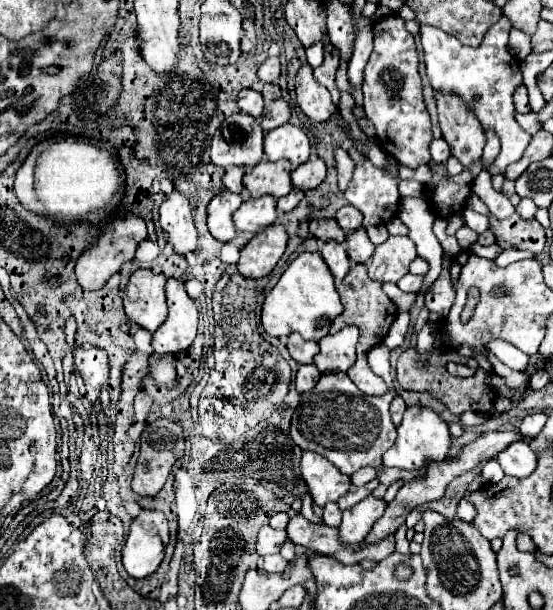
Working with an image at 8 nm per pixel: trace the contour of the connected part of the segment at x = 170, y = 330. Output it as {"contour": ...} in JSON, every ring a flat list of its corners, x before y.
{"contour":[[167,278,165,292,169,314,161,328,153,334,153,348,159,354,175,354,189,348,195,340,199,312,181,280]]}

